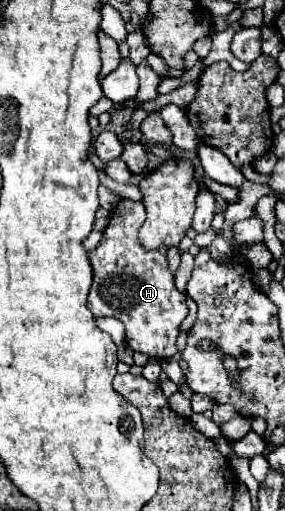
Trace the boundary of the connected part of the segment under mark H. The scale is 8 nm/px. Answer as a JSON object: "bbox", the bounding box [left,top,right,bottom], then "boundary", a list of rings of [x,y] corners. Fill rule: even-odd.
{"bbox":[89,199,187,359],"boundary":[[[121,199],[111,213],[101,243],[89,251],[93,265],[93,285],[89,309],[95,317],[117,317],[125,325],[125,341],[133,351],[149,357],[169,359],[177,353],[175,341],[179,325],[187,317],[185,293],[177,291],[167,263],[167,249],[145,251],[137,231],[145,221],[145,207],[139,201]]]}

